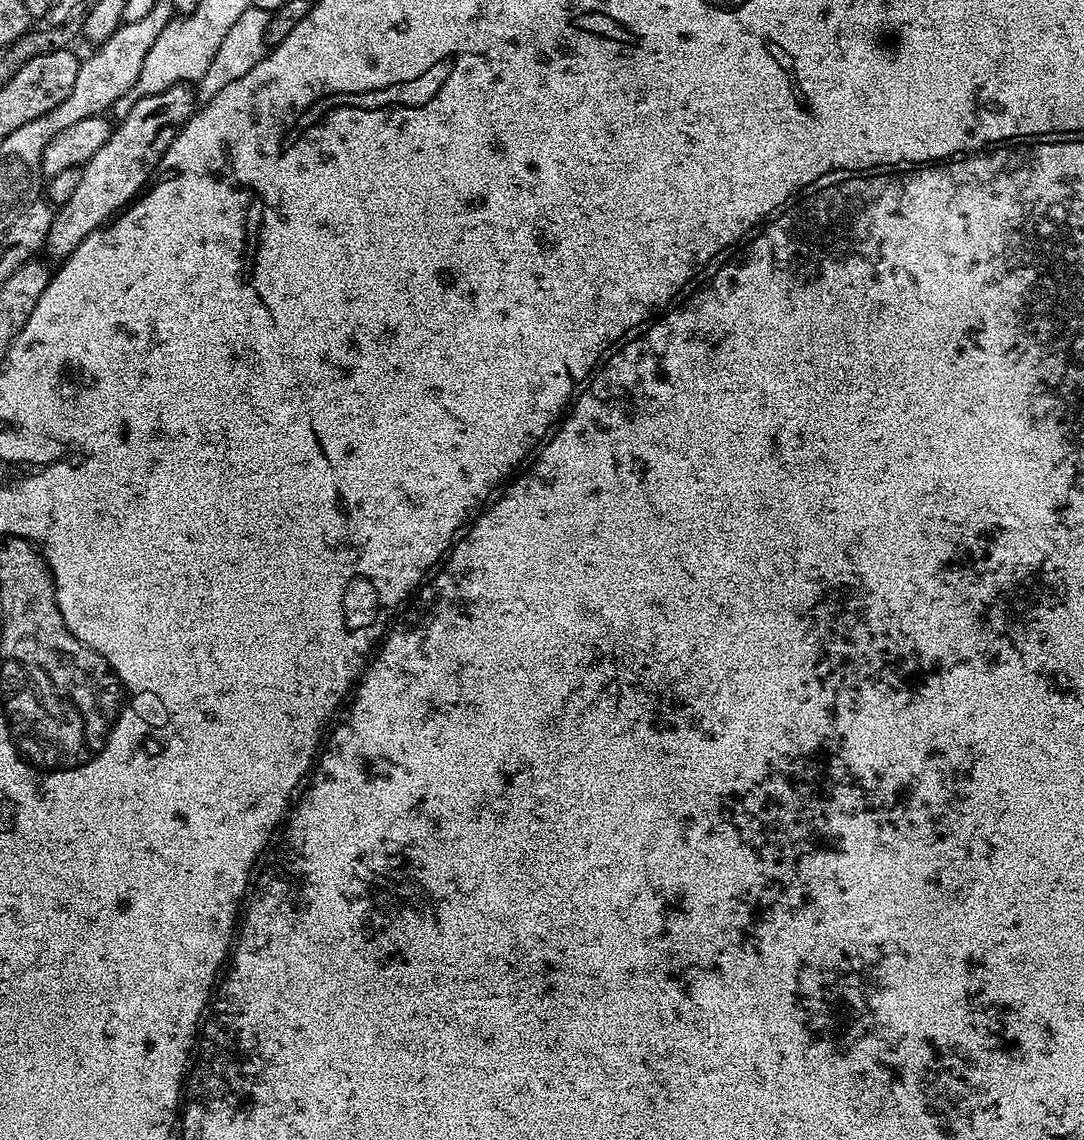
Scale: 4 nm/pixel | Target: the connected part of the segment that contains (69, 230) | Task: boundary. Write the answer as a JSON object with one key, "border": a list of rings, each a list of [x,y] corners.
{"border":[[[175,84],[162,90],[162,94],[150,94],[134,102],[132,109],[119,121],[120,125],[117,123],[113,127],[106,146],[102,146],[102,150],[98,150],[98,154],[94,154],[94,158],[90,158],[80,168],[82,179],[78,181],[78,187],[75,188],[74,195],[70,197],[70,202],[59,205],[55,209],[46,252],[49,252],[56,262],[67,260],[69,254],[91,232],[104,227],[117,213],[127,208],[137,196],[141,195],[142,189],[151,181],[162,154],[166,154],[170,142],[174,142],[176,135],[184,129],[184,124],[192,117],[193,112],[197,111],[197,108],[196,93],[188,84]]]}

